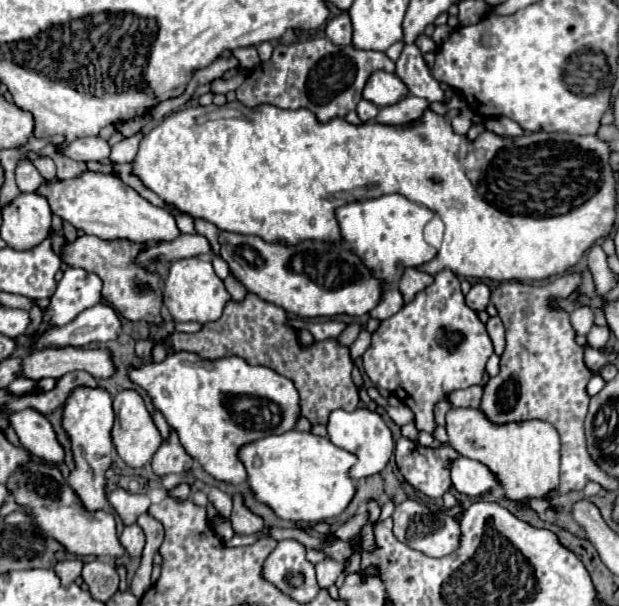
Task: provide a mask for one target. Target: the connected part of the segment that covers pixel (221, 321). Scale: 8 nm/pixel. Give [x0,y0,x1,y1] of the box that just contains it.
[153,293,359,425]

